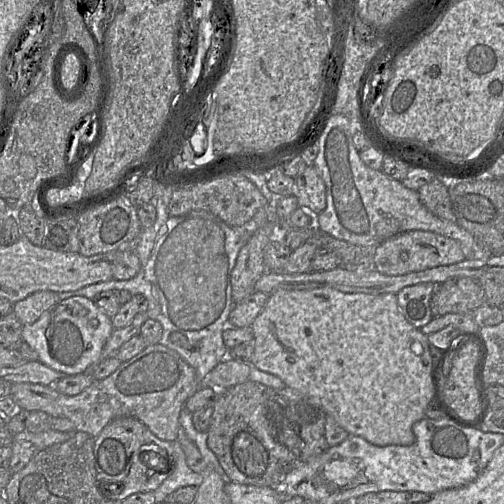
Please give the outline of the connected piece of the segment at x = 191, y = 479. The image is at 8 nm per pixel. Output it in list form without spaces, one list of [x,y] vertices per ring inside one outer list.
[[[177,442],[174,445],[173,473],[153,492],[155,503],[163,503],[165,498],[182,487],[199,487],[204,478],[202,475],[193,472],[186,463],[186,457]]]

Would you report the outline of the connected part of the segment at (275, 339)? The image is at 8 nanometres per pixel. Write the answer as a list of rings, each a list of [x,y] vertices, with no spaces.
[[[327,286],[306,290],[279,289],[269,295],[265,307],[250,327],[254,336],[254,352],[250,365],[260,371],[277,376],[286,387],[316,400],[326,415],[333,417],[349,435],[362,437],[376,446],[409,446],[415,442],[412,427],[414,423],[426,417],[425,410],[432,401],[433,388],[430,378],[432,356],[427,335],[407,321],[398,306],[396,294],[345,293]]]

